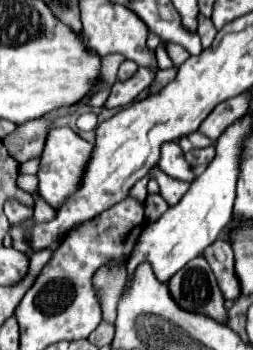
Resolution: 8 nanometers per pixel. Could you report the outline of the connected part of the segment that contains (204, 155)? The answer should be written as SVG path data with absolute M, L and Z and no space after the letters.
M208 146L208 148L198 148L198 150L190 150L184 154L186 162L194 168L194 166L200 166L200 164L208 164L212 158L214 158L214 146Z

